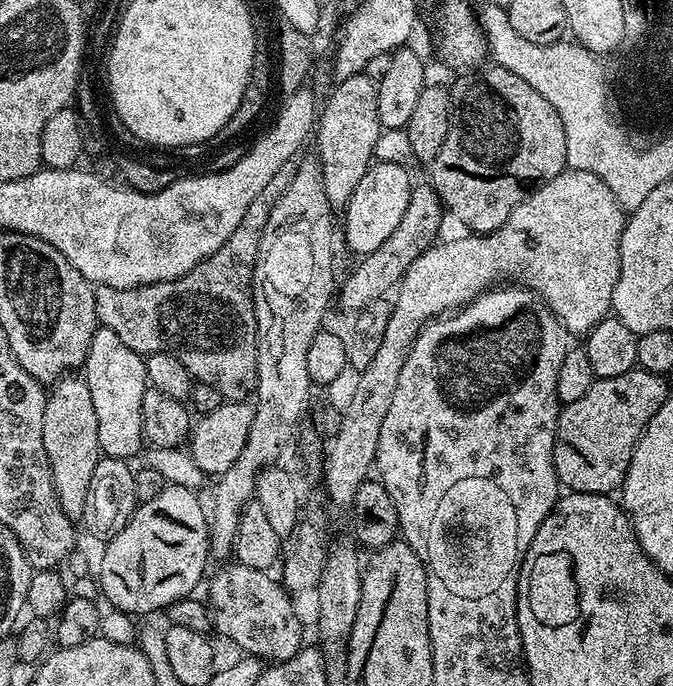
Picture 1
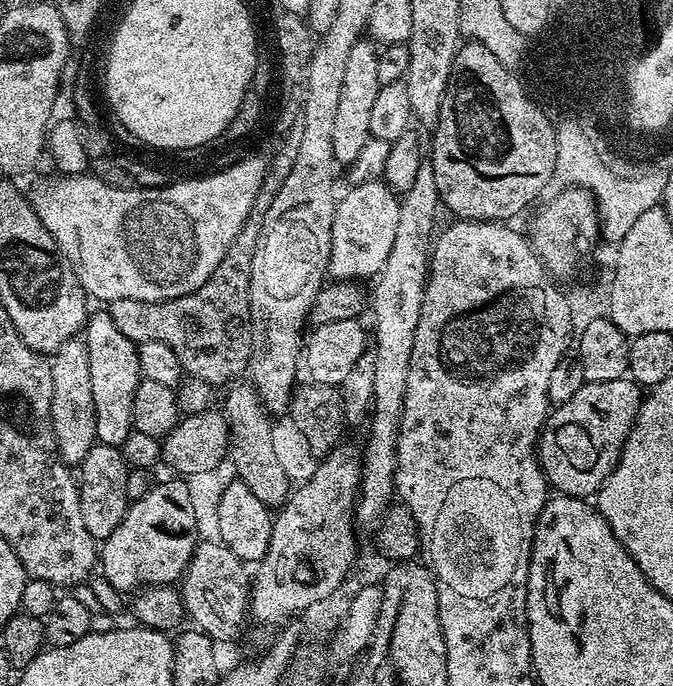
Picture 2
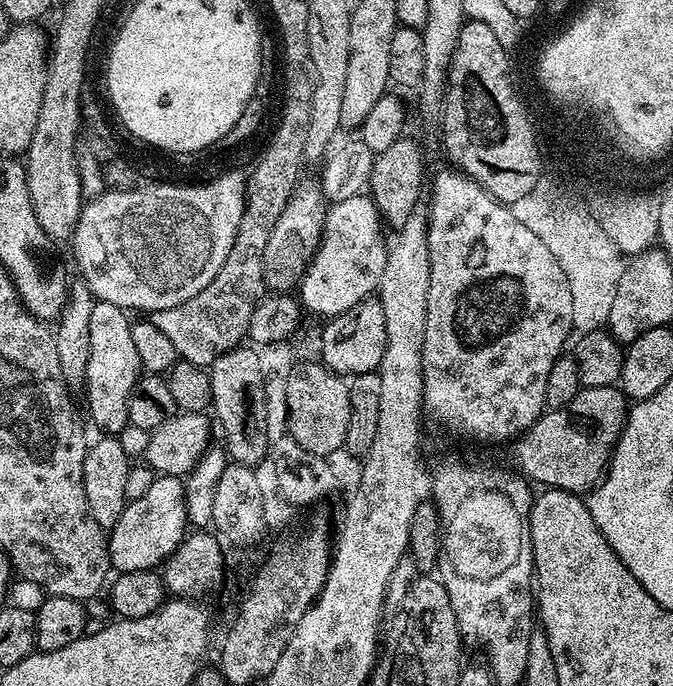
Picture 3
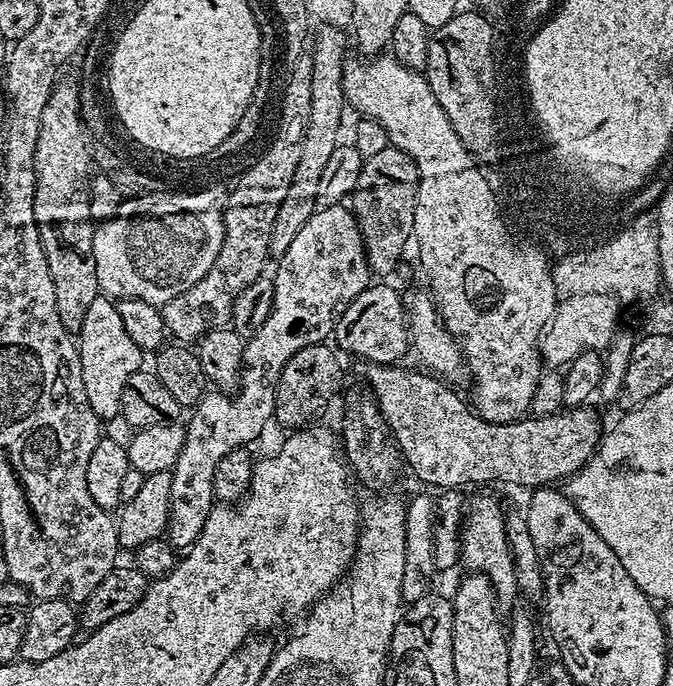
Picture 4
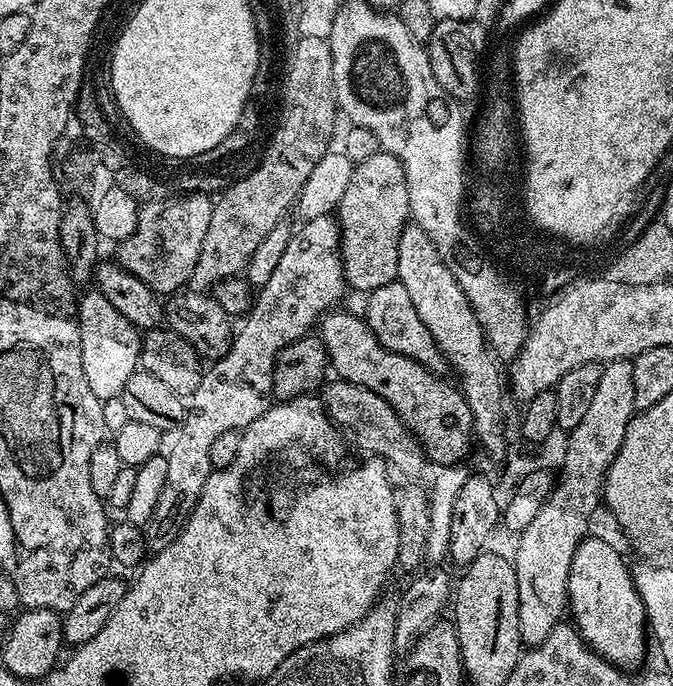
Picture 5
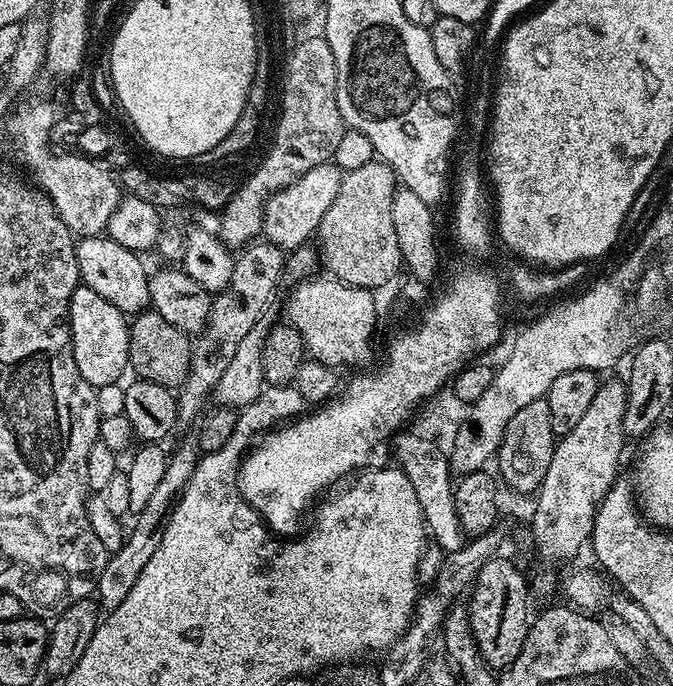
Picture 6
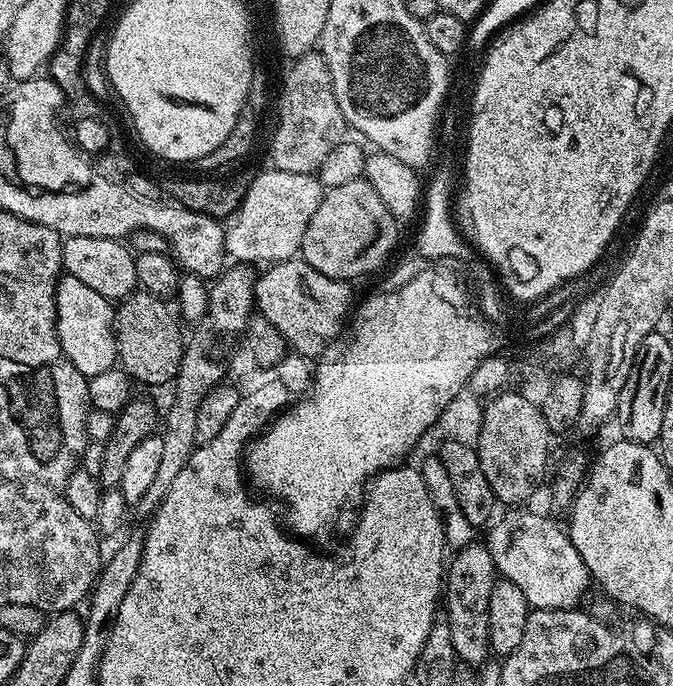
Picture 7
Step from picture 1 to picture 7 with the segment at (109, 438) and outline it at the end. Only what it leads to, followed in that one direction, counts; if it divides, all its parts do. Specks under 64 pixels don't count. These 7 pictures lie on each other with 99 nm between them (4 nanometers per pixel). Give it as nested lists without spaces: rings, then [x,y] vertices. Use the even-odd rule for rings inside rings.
[[[61,275],[56,285],[56,329],[62,350],[83,376],[91,378],[102,370],[117,367],[116,326],[113,301],[102,298],[90,286],[78,282],[78,278]]]

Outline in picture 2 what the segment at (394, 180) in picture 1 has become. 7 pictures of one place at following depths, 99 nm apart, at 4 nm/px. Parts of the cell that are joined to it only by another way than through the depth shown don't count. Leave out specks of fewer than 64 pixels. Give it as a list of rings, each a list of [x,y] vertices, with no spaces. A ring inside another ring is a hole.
[[[383,179],[351,185],[349,192],[339,197],[332,219],[332,249],[328,271],[333,281],[364,279],[379,276],[386,258],[390,258],[390,246],[394,246],[394,233],[398,226],[400,202],[397,193]]]

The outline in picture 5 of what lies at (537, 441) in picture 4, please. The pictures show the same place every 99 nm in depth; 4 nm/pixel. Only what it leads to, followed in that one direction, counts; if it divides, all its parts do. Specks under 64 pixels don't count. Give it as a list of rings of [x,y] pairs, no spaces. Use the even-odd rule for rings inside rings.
[[[333,310],[323,317],[318,324],[318,336],[323,340],[327,352],[327,363],[335,375],[346,382],[354,382],[358,386],[366,386],[384,399],[396,411],[401,422],[408,427],[417,442],[424,448],[424,455],[436,466],[460,464],[467,454],[468,447],[474,444],[472,431],[472,415],[464,402],[464,394],[455,383],[447,384],[431,368],[426,368],[409,357],[392,353],[379,344],[378,338],[368,328],[364,318],[352,312]]]

